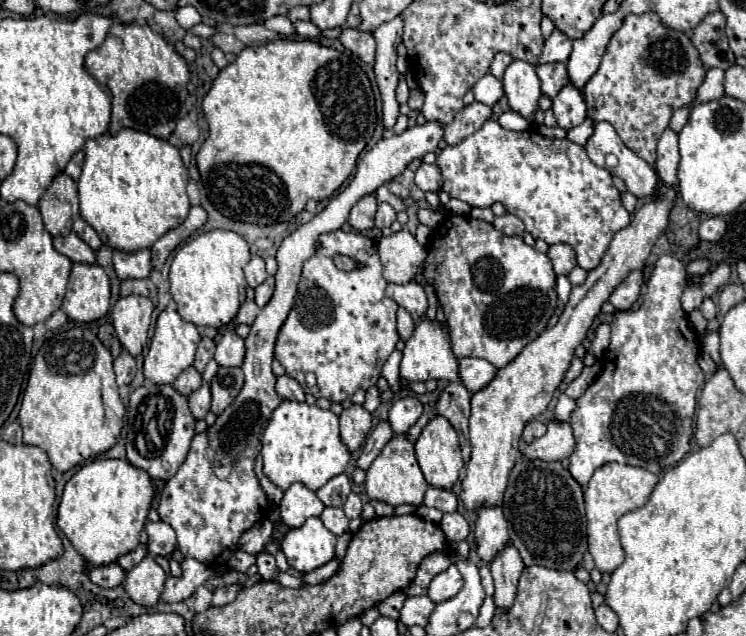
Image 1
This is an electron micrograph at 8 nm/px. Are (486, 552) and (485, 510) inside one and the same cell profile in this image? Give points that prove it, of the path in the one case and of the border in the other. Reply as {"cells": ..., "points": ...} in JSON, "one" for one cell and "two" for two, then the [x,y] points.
{"cells":"one","points":[[488,531]]}

